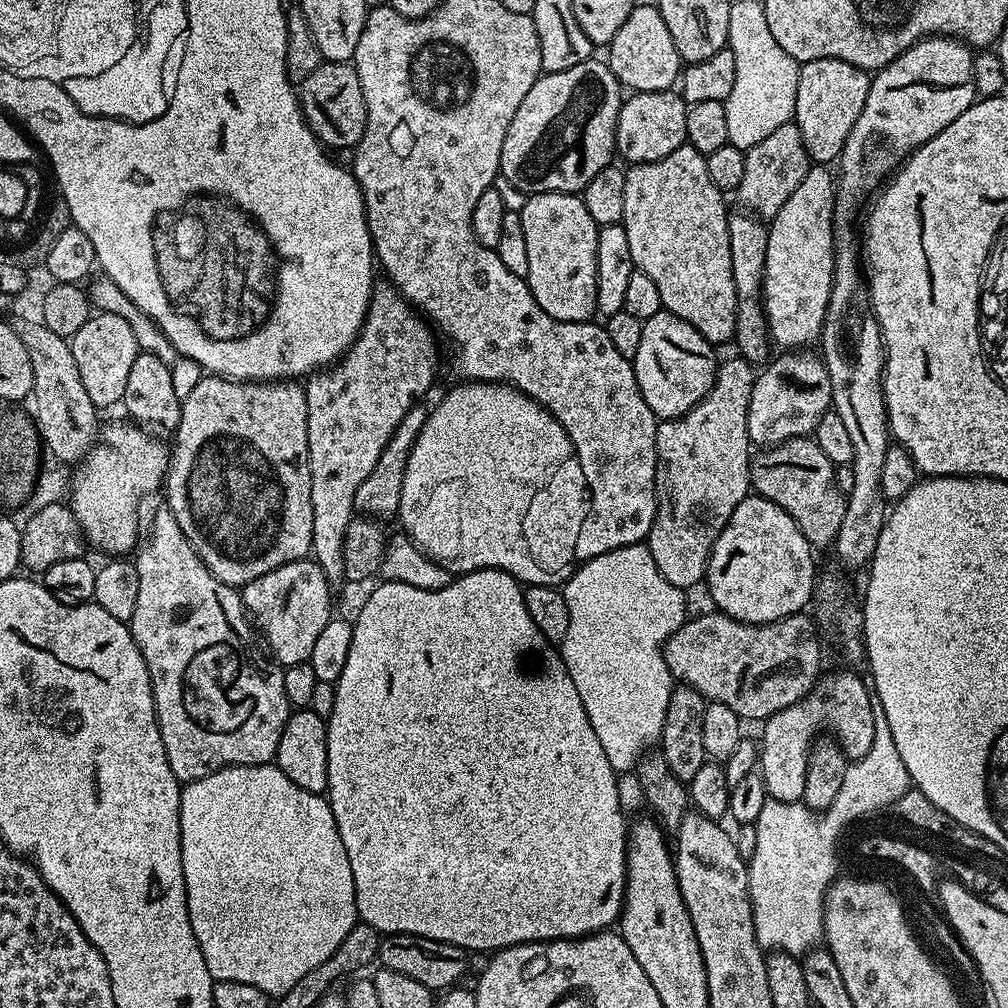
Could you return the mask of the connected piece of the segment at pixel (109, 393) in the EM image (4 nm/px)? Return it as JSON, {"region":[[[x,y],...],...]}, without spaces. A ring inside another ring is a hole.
{"region":[[[97,311],[70,337],[70,343],[79,369],[79,377],[86,386],[86,394],[90,396],[91,402],[100,410],[110,407],[111,404],[119,405],[126,394],[130,368],[138,355],[130,322],[126,322],[126,318],[118,314]]]}

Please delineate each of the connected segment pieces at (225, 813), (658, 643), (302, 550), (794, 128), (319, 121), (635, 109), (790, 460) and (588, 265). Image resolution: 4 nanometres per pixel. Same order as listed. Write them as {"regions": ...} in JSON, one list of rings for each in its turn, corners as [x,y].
{"regions":[[[[275,763],[239,764],[218,770],[206,778],[187,781],[180,789],[180,837],[190,926],[194,926],[194,938],[198,938],[202,958],[206,958],[206,970],[210,970],[213,981],[246,982],[250,986],[258,986],[258,990],[270,998],[279,998],[286,995],[310,970],[326,962],[358,923],[354,874],[350,870],[350,858],[346,854],[346,846],[342,846],[342,834],[338,834],[338,826],[327,799],[319,792],[294,786],[294,782],[290,782],[290,778],[286,778]]],[[[644,542],[622,546],[583,561],[569,575],[562,591],[570,610],[570,626],[566,638],[558,645],[560,657],[578,690],[578,698],[582,698],[586,718],[590,718],[590,726],[594,726],[602,750],[606,750],[610,766],[618,774],[633,771],[646,753],[660,744],[663,734],[674,689],[664,657],[664,643],[685,622],[685,593],[662,578],[658,566],[654,566],[652,551]]],[[[211,374],[203,377],[188,392],[188,397],[183,397],[181,408],[181,418],[174,431],[176,441],[170,444],[170,459],[168,462],[168,474],[166,477],[166,492],[168,488],[168,500],[166,500],[167,508],[172,511],[174,518],[178,522],[178,526],[182,526],[182,534],[186,534],[186,538],[190,542],[190,546],[194,546],[194,550],[198,554],[198,558],[202,558],[204,565],[210,570],[210,574],[214,574],[214,578],[218,578],[224,584],[233,586],[243,586],[254,582],[254,578],[262,578],[262,574],[266,574],[270,570],[274,570],[283,564],[289,564],[295,560],[303,560],[311,553],[312,535],[314,534],[314,506],[310,502],[310,466],[308,465],[308,407],[306,406],[306,394],[304,388],[296,382],[249,382],[247,380],[230,380],[226,376],[213,376]]],[[[795,122],[778,126],[778,130],[774,130],[774,134],[770,134],[767,138],[762,138],[758,146],[747,149],[744,157],[746,174],[742,174],[738,197],[740,196],[741,202],[748,207],[745,209],[749,213],[760,218],[776,216],[778,210],[782,210],[783,204],[786,203],[786,198],[794,194],[798,182],[806,178],[810,167],[806,146],[802,146],[802,136],[798,134],[798,126]]],[[[321,62],[314,74],[299,81],[298,95],[300,109],[304,112],[304,123],[325,149],[355,149],[366,130],[368,117],[366,98],[362,98],[362,82],[358,82],[355,63]]],[[[679,91],[632,92],[621,103],[616,123],[616,156],[629,165],[658,162],[666,154],[674,154],[687,141],[686,118],[689,105]]],[[[815,439],[787,440],[757,453],[750,460],[751,491],[782,506],[782,510],[794,518],[813,549],[835,545],[838,526],[842,526],[842,514],[846,514],[845,497],[836,489],[830,458],[822,454]]],[[[537,192],[525,199],[519,212],[522,234],[526,234],[526,255],[530,258],[527,282],[534,294],[534,302],[562,322],[591,321],[596,310],[596,251],[598,250],[598,225],[590,218],[583,199],[571,192]]]]}

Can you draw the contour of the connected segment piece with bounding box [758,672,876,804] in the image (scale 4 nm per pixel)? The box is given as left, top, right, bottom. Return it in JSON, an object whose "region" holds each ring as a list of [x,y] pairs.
{"region":[[[840,672],[837,676],[825,675],[817,683],[816,687],[803,696],[794,706],[786,706],[786,710],[778,710],[769,720],[763,721],[764,737],[759,737],[760,758],[758,761],[758,771],[764,780],[764,785],[769,797],[791,804],[803,801],[804,787],[806,786],[806,766],[808,765],[808,753],[812,751],[817,743],[820,728],[828,727],[833,732],[835,743],[840,745],[844,755],[849,761],[862,758],[866,750],[870,750],[870,742],[874,742],[874,696],[869,685],[860,676],[855,676],[852,672]]]}

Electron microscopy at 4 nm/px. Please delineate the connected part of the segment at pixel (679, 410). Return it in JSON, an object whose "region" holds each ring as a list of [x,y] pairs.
{"region":[[[661,310],[654,318],[643,321],[642,342],[638,354],[632,359],[642,398],[656,415],[657,421],[673,420],[686,415],[714,386],[716,381],[717,349],[690,322]]]}

